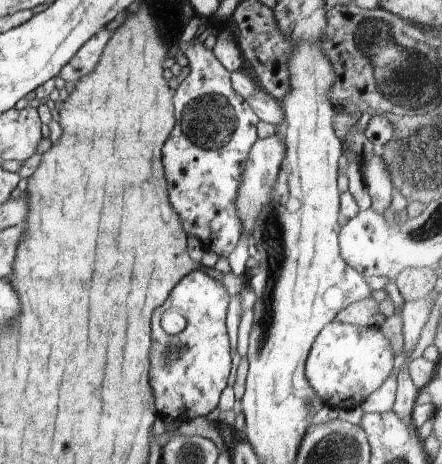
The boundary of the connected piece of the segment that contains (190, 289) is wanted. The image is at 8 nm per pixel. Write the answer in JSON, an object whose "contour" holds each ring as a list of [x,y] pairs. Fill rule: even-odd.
{"contour":[[[202,269],[192,270],[190,274],[186,274],[186,276],[182,277],[182,280],[178,282],[170,292],[170,296],[166,298],[166,302],[162,304],[162,306],[158,306],[158,310],[154,312],[154,318],[152,318],[152,346],[150,346],[150,370],[148,370],[148,382],[150,382],[150,390],[152,394],[154,394],[154,404],[156,405],[157,416],[160,417],[164,422],[165,421],[187,421],[196,417],[213,417],[217,406],[219,405],[219,400],[224,389],[228,387],[228,379],[232,370],[232,352],[230,352],[230,338],[228,337],[228,329],[226,328],[226,312],[228,310],[228,305],[230,304],[230,297],[228,296],[228,292],[226,292],[226,288],[220,284],[220,281],[216,274],[211,272],[204,272]],[[164,312],[178,312],[182,318],[186,320],[186,327],[182,332],[177,335],[170,335],[162,330],[162,324],[160,324],[160,320],[162,320],[162,316],[164,316]]]}

